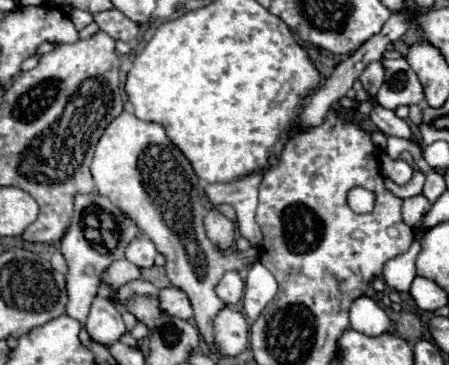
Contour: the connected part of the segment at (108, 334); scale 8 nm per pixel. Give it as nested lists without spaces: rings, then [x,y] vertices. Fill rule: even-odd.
[[[98,294],[94,298],[92,308],[90,308],[90,316],[86,322],[86,330],[96,342],[100,342],[104,346],[114,344],[126,332],[120,310],[110,302],[108,296]]]

